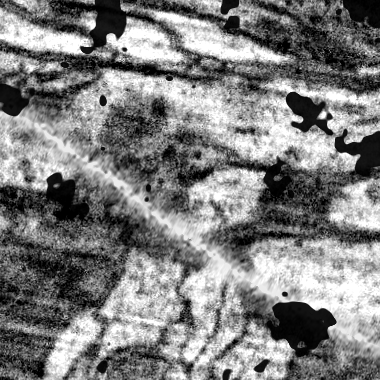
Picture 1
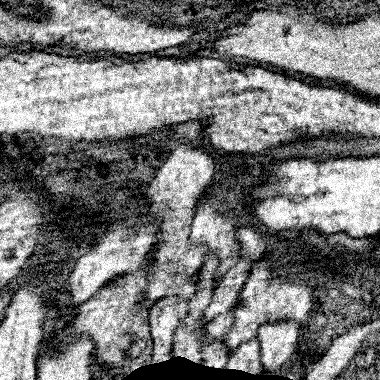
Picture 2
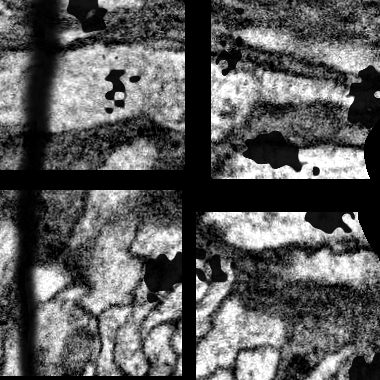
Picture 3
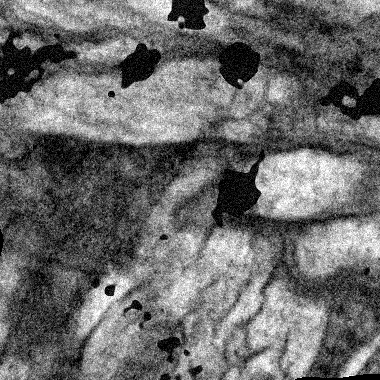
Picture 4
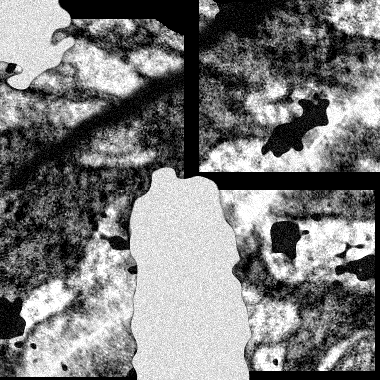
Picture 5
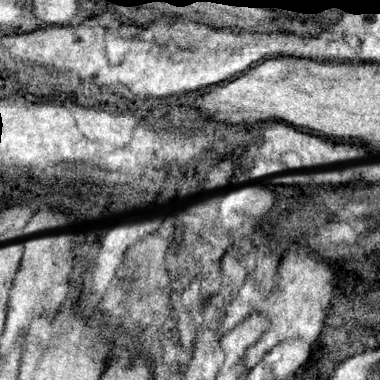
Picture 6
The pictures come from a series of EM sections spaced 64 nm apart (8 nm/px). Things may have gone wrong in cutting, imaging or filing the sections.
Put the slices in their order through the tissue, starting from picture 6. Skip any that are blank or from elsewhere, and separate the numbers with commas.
6, 2, 3, 4, 5, 1

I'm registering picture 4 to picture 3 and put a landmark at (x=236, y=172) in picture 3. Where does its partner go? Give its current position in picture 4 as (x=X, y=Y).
(x=279, y=176)

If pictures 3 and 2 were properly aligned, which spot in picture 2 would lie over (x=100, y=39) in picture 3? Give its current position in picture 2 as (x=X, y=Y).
(x=158, y=54)

